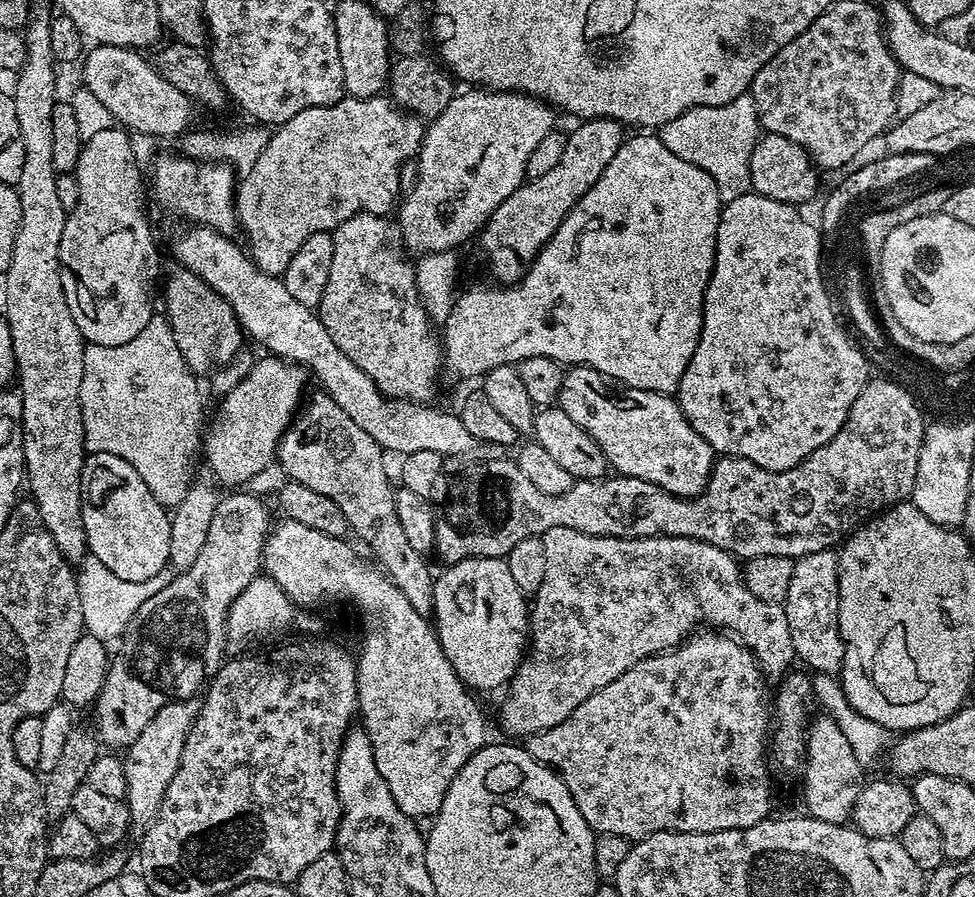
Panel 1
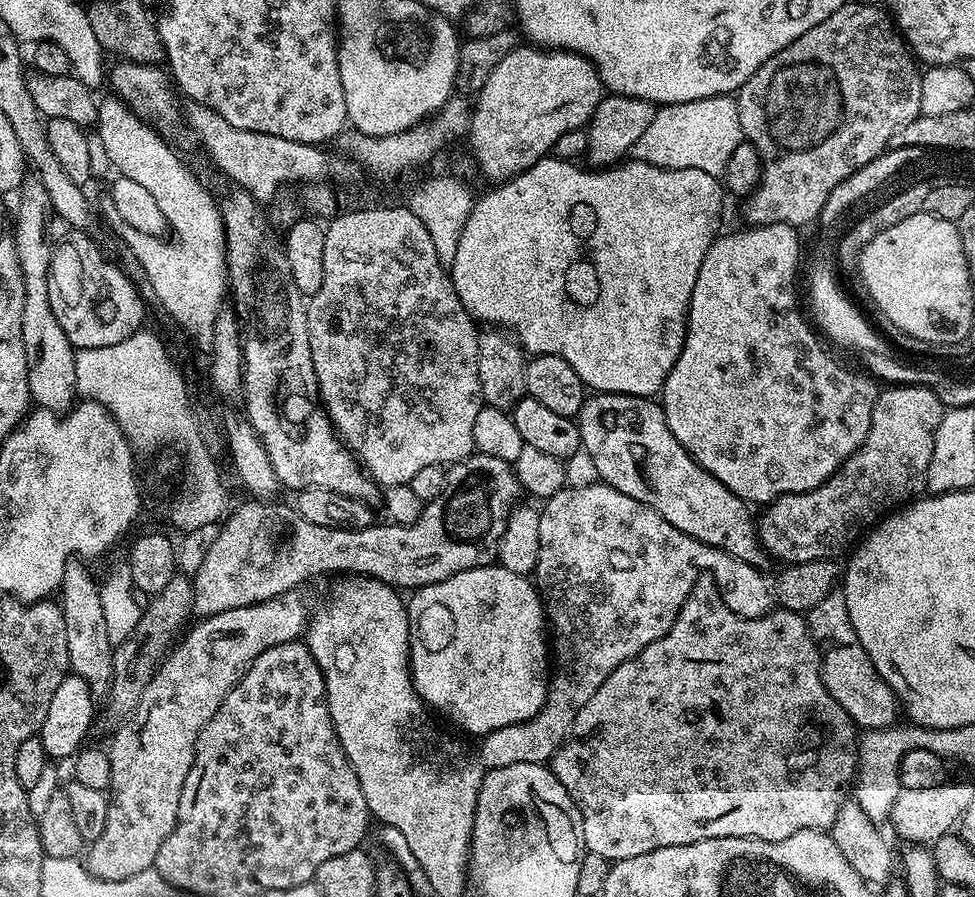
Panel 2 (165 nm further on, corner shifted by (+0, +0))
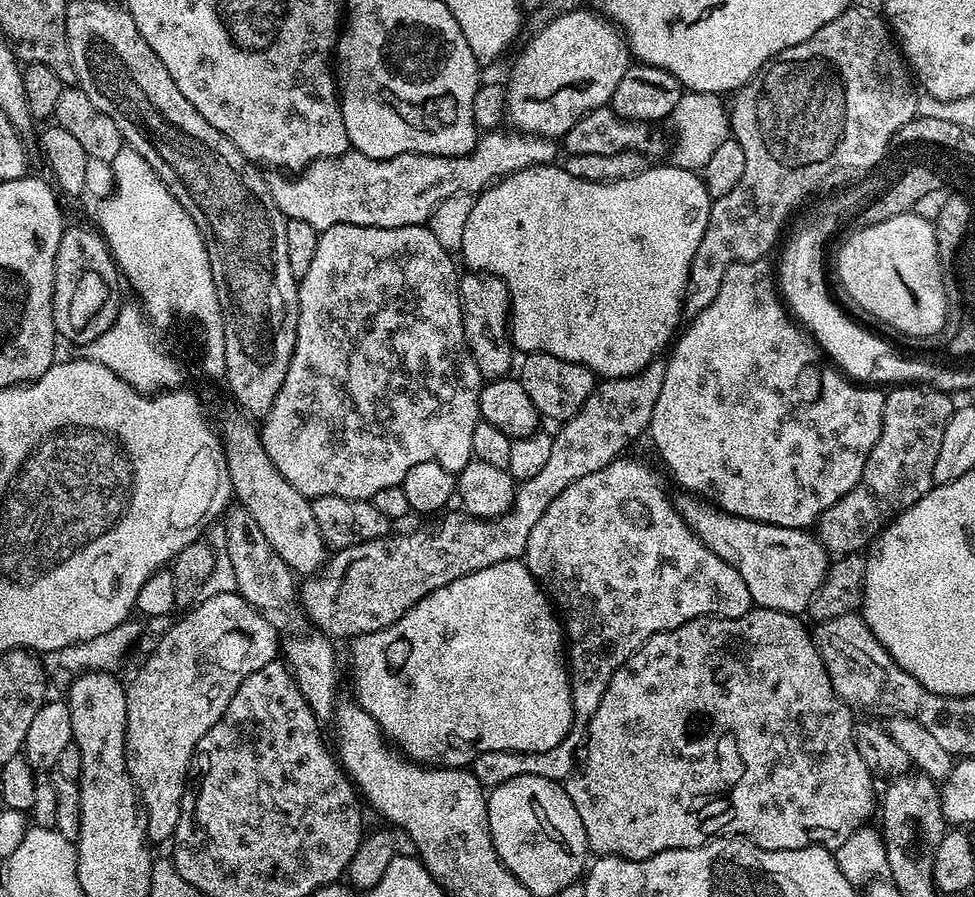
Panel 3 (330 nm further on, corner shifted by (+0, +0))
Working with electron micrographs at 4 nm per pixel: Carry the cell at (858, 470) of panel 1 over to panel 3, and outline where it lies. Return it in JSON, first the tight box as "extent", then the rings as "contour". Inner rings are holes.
{"extent":[818,386,953,557],"contour":[[[896,386],[885,395],[882,430],[878,434],[878,442],[874,442],[874,450],[870,450],[870,458],[866,458],[862,478],[858,478],[850,494],[838,498],[838,502],[834,502],[830,510],[823,512],[818,521],[819,542],[833,557],[849,556],[851,552],[863,553],[898,513],[914,506],[918,498],[922,498],[931,490],[934,486],[934,461],[938,459],[938,449],[942,446],[946,422],[950,422],[952,417],[952,400],[953,397],[949,393],[929,390],[924,386]]]}

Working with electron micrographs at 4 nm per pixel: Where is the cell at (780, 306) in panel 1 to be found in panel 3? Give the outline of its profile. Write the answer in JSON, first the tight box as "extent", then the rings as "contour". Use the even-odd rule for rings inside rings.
{"extent":[650,259,885,530],"contour":[[[762,259],[729,266],[724,272],[722,287],[718,290],[714,302],[710,302],[710,306],[706,306],[702,314],[691,317],[687,321],[688,329],[686,324],[683,331],[675,337],[670,348],[672,357],[667,357],[666,360],[662,394],[658,394],[658,402],[654,406],[650,437],[652,436],[652,444],[656,447],[661,462],[672,471],[673,478],[684,487],[681,489],[685,493],[699,496],[701,500],[707,500],[735,516],[745,516],[763,524],[808,530],[819,521],[823,512],[830,510],[830,506],[838,502],[838,498],[850,494],[858,478],[862,478],[866,458],[870,458],[870,450],[874,450],[874,442],[878,442],[878,434],[882,430],[885,393],[876,386],[857,386],[825,359],[820,348],[801,331],[789,309],[782,303],[778,295],[778,284],[774,279],[773,265],[768,263],[767,259]]]}

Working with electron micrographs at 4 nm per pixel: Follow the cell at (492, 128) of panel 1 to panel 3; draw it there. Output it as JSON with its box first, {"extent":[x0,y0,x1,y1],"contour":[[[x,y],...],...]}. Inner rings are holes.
{"extent":[506,10,630,138],"contour":[[[595,10],[562,14],[531,39],[506,81],[506,120],[517,132],[562,138],[578,118],[611,101],[630,67],[628,42],[617,25]]]}

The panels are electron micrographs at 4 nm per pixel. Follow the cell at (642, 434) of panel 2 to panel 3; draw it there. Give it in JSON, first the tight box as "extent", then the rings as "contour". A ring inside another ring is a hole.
{"extent":[674,494,830,614],"contour":[[[680,494],[680,497],[675,497],[674,503],[692,533],[710,551],[718,554],[722,562],[734,566],[734,570],[742,574],[742,582],[746,582],[746,590],[750,590],[755,607],[793,614],[807,613],[810,598],[814,590],[822,586],[830,563],[830,553],[811,531],[735,516],[691,494]]]}

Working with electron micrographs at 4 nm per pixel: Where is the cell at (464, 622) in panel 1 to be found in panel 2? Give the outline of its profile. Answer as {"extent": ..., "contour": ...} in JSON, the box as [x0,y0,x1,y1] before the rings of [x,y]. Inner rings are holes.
{"extent":[407,566,550,738],"contour":[[[499,566],[486,568],[471,568],[465,572],[454,574],[442,582],[434,582],[425,588],[415,589],[407,601],[408,609],[408,666],[412,673],[412,685],[421,700],[429,709],[441,712],[449,716],[464,732],[469,732],[475,738],[483,738],[494,730],[500,730],[502,726],[514,726],[518,722],[526,722],[542,710],[542,706],[548,697],[548,682],[550,679],[550,640],[546,635],[546,617],[544,614],[544,602],[540,599],[540,593],[533,581],[526,576],[510,574],[510,570]]]}

